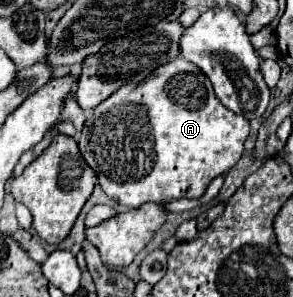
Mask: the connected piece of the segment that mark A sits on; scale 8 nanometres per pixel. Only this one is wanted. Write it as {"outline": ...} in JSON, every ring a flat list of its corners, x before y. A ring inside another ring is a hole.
{"outline":[[177,57,157,67,145,81,135,87,125,85,121,91,97,105,93,117,81,129,79,151,87,165,95,171,103,191,121,205,137,209,143,203,203,197,209,183,217,175,227,173,241,159,247,135,249,121,219,103,213,93,213,85,205,75,201,75,197,65]]}

